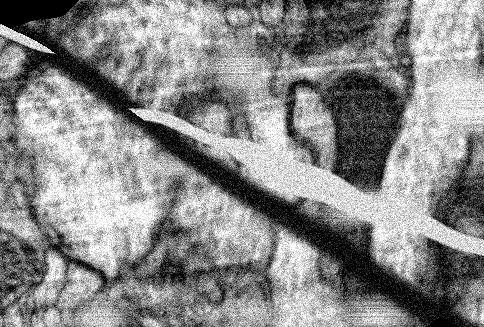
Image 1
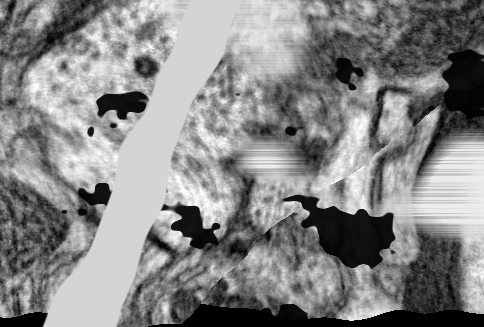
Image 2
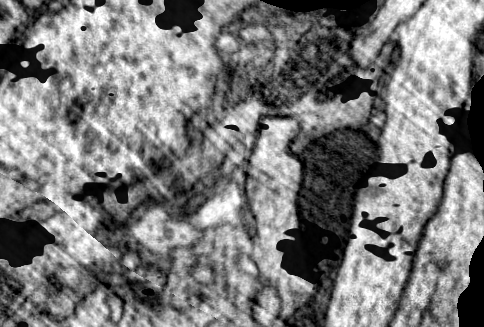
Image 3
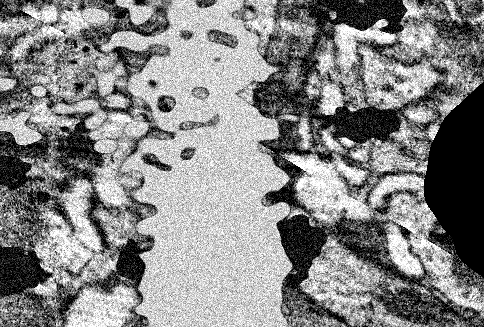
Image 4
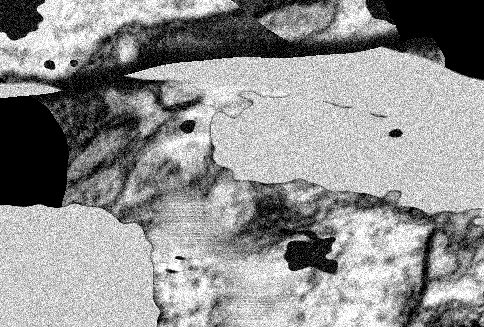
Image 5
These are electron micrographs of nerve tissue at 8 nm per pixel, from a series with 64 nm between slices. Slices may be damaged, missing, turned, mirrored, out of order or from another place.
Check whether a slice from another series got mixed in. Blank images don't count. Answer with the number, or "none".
4

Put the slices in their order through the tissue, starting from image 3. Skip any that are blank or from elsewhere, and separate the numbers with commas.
3, 2, 1, 5

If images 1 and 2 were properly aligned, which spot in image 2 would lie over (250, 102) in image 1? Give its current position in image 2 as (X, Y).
(340, 97)

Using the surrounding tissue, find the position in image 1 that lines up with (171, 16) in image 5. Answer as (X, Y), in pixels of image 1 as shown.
(399, 137)

